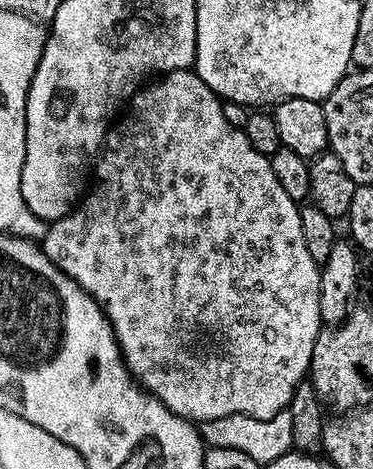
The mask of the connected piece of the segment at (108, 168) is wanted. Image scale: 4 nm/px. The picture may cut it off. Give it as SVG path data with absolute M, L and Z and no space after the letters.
M192 69L172 70L170 74L142 85L128 99L123 113L105 134L105 144L95 162L95 181L91 189L70 214L63 215L46 229L43 249L45 255L65 275L79 283L101 305L121 345L125 367L142 391L154 394L172 414L183 416L194 424L236 414L267 420L286 409L299 383L306 381L311 352L323 329L319 316L321 267L318 262L311 260L311 252L307 252L298 203L293 202L287 192L283 192L275 172L271 172L269 155L260 154L251 148L251 140L247 140L244 129L231 124L227 116L223 116L222 99L211 92L211 88L207 88L207 84L203 84L203 80Z

